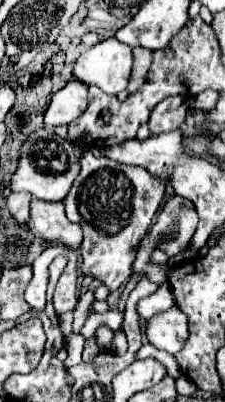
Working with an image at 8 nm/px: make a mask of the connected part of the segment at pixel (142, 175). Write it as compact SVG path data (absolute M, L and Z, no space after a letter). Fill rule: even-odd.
M91 152L81 156L81 174L75 178L63 204L67 218L83 228L83 244L79 248L83 276L101 280L109 292L119 290L131 278L131 264L139 242L155 222L155 214L163 202L163 192L165 182L151 178L141 166L125 166L107 156L95 158Z

